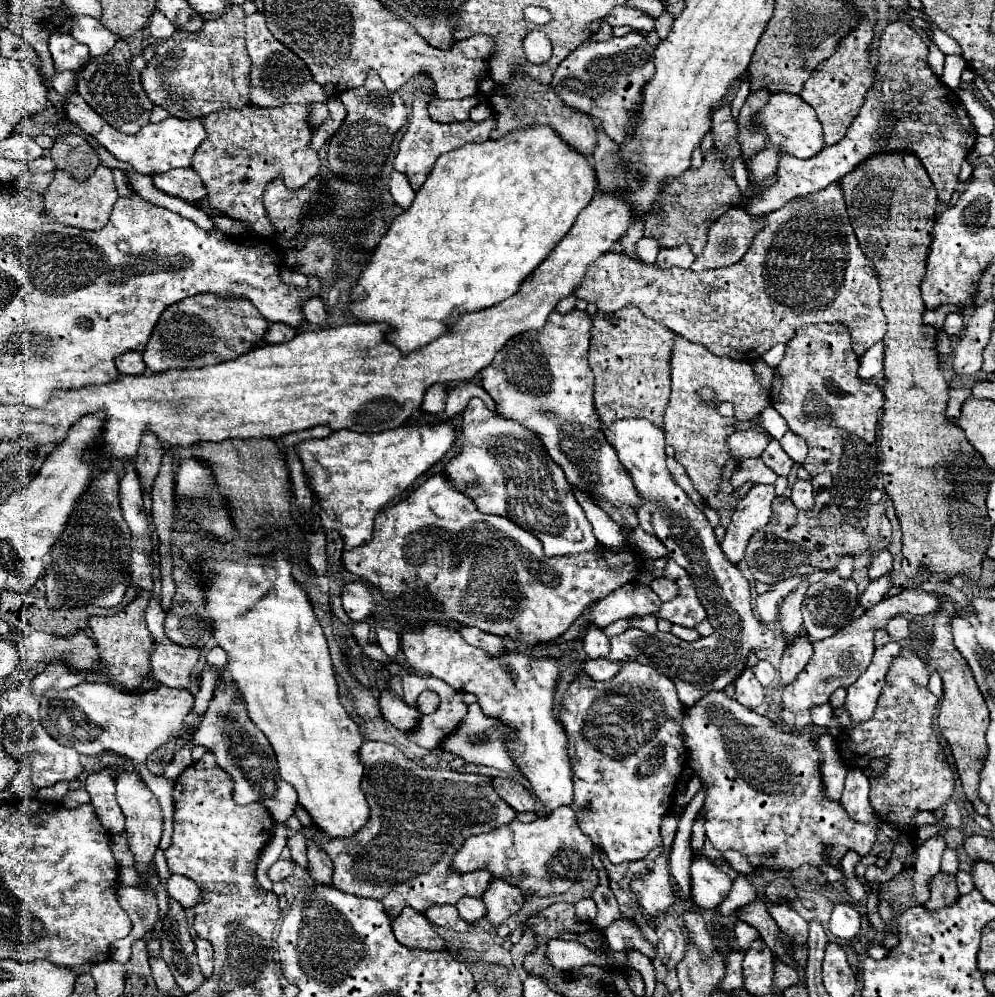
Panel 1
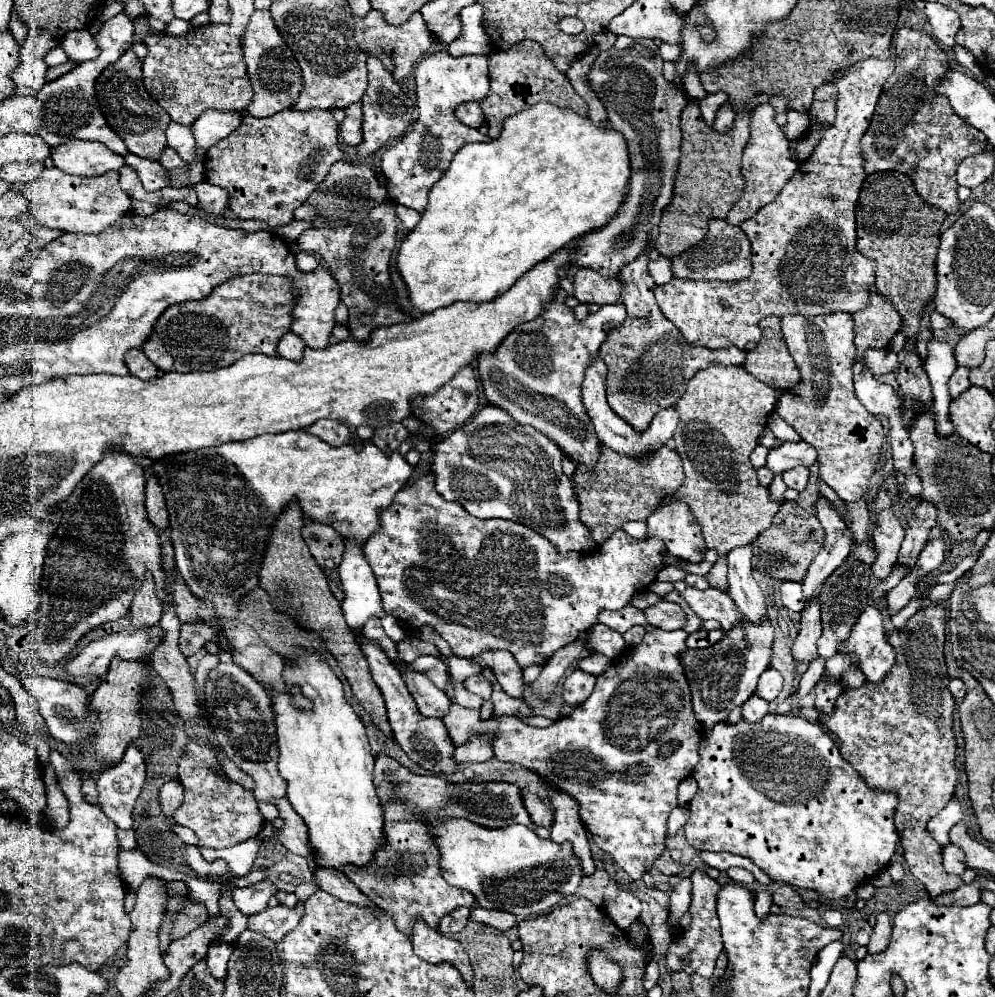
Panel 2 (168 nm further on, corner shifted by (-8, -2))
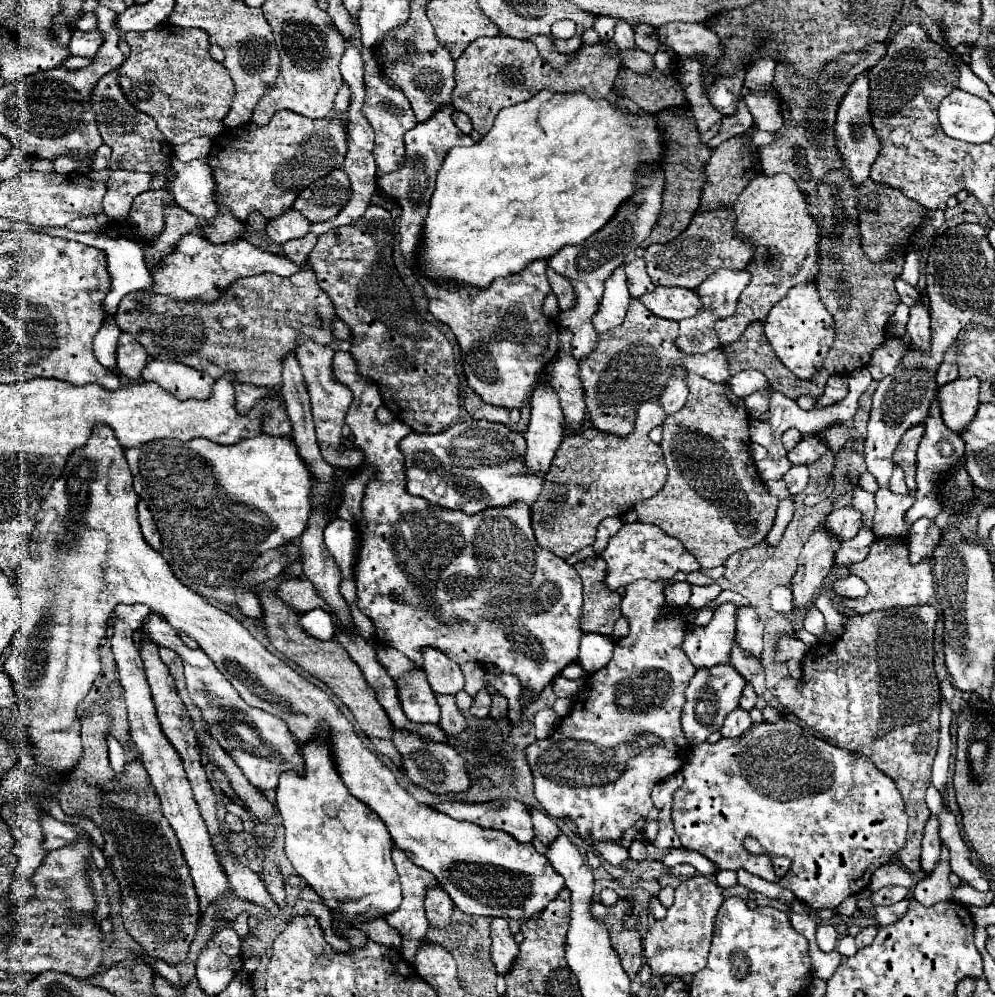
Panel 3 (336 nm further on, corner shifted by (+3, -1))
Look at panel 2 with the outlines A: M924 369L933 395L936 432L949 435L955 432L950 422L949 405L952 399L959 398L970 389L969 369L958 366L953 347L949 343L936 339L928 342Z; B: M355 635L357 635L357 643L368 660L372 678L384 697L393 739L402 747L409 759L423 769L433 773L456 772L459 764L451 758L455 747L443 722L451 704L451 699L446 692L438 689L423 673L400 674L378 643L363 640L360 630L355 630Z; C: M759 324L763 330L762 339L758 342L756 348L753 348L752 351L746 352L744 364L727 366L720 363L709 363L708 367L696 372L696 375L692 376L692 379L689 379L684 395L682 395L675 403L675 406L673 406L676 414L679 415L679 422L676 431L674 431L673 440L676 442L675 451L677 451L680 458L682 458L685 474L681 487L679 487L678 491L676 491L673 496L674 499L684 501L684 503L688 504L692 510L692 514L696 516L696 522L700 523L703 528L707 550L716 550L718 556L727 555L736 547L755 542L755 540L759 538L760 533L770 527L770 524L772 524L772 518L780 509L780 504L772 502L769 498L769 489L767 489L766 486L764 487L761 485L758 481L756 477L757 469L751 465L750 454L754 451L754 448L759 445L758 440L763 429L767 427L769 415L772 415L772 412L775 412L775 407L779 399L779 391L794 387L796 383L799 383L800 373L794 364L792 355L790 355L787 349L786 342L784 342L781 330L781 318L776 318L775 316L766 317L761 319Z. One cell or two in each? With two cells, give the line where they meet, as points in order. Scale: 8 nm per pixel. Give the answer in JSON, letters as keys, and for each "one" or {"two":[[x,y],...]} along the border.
{"A":{"two":[[958,366],[946,383],[948,393],[952,398]]},"B":{"two":[[402,674],[401,677],[417,708],[426,716],[437,717],[442,720]]},"C":{"two":[[744,364],[761,382],[774,387],[778,391]]}}

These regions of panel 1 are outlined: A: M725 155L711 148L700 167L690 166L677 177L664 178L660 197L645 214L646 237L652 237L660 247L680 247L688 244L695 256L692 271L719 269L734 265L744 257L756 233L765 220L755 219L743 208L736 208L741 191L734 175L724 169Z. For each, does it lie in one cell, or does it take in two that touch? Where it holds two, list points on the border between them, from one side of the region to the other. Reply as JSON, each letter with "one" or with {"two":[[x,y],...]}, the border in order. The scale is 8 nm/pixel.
{"A":{"two":[[735,206],[724,212],[707,229],[707,239],[701,253],[695,256]]}}

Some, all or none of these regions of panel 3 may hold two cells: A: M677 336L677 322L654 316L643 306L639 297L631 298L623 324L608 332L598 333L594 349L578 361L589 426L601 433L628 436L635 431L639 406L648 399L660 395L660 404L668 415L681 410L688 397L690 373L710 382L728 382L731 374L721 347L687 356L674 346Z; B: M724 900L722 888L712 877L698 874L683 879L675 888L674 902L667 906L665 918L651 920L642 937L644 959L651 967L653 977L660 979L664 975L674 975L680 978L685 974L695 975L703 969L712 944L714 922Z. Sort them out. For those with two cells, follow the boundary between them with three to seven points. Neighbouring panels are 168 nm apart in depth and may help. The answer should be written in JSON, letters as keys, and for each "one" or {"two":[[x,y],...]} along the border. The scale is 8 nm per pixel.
{"A":{"two":[[690,372],[682,365],[678,365],[668,375],[665,380],[664,390],[659,394]]},"B":"one"}

